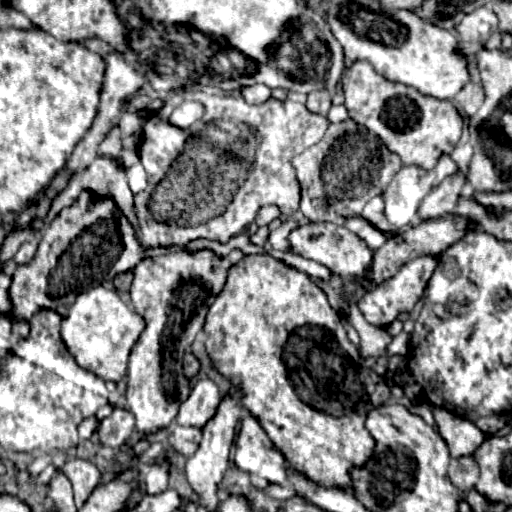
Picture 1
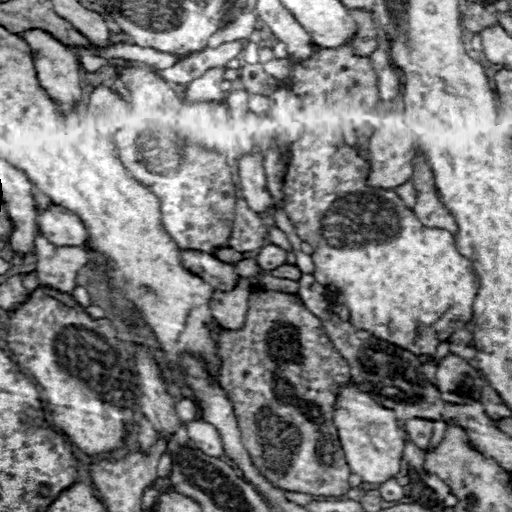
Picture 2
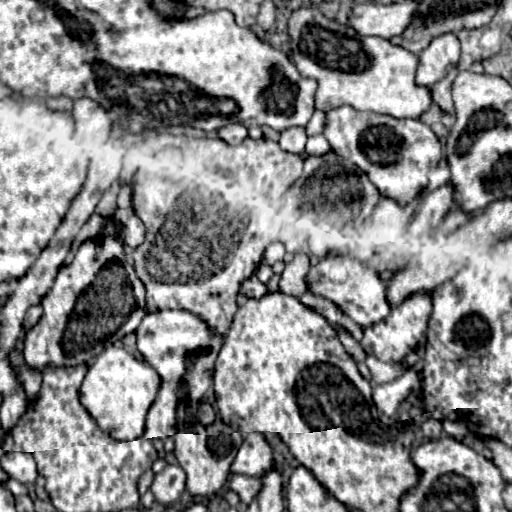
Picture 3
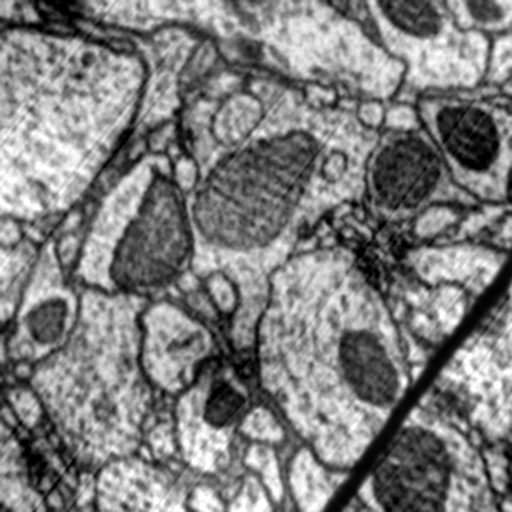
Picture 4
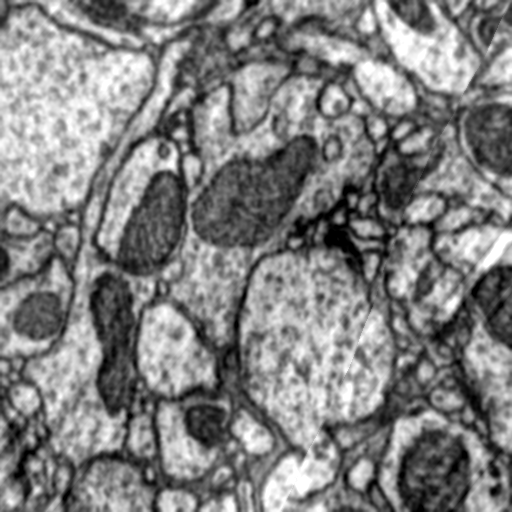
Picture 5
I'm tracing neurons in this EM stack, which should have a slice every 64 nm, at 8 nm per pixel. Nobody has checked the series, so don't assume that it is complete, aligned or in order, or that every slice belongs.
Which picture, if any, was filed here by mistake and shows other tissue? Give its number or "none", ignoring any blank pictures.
2

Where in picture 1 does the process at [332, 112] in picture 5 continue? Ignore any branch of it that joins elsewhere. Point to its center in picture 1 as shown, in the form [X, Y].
[259, 94]

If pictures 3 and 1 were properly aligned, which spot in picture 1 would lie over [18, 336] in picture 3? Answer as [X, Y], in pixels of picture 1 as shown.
[11, 271]

